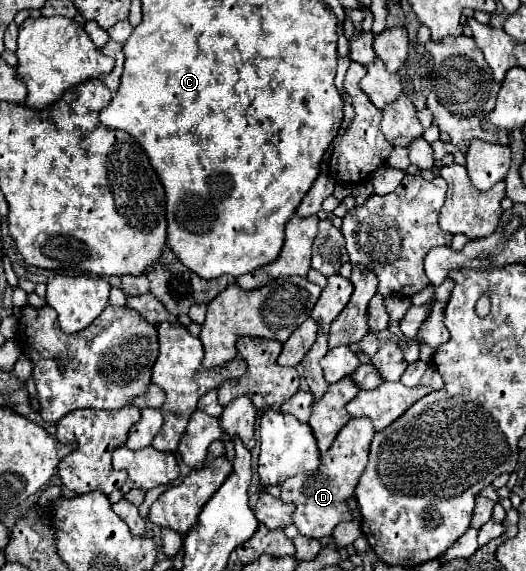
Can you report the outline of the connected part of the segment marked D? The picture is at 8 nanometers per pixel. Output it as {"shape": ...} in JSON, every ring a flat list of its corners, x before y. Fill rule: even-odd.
{"shape":[[351,419,339,431,331,449,325,453,325,465,321,461,319,469,313,475,297,475,281,485,281,501,295,503,297,507,293,513,293,523,301,535,321,539,325,535,331,535,337,523,353,519,351,509,347,507,347,499,353,495,359,477,365,471,373,433,375,429,371,427,371,419]]}

